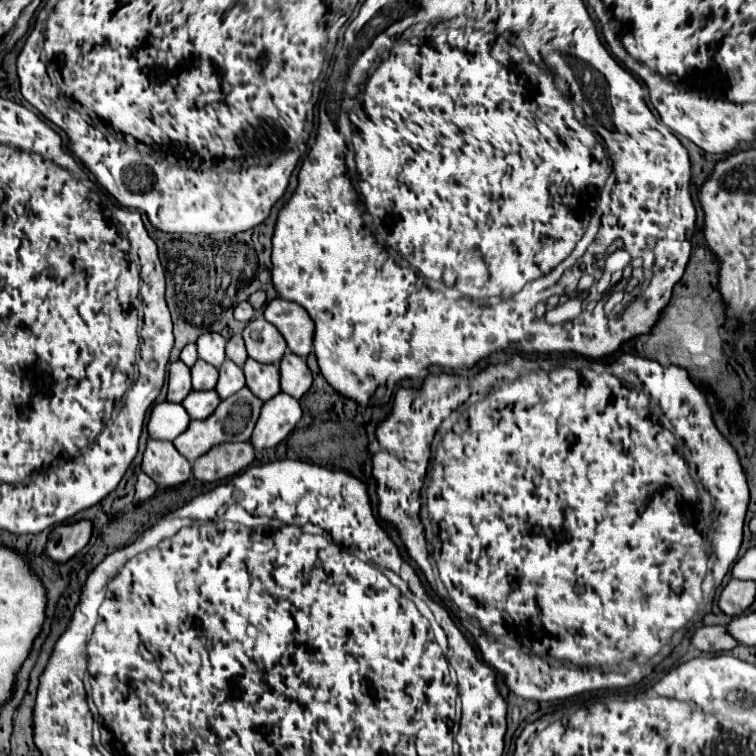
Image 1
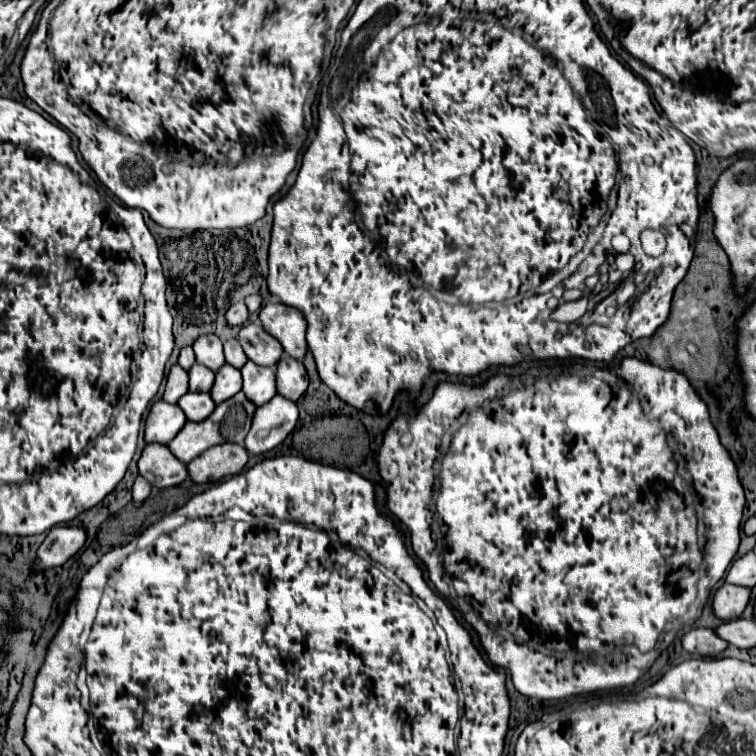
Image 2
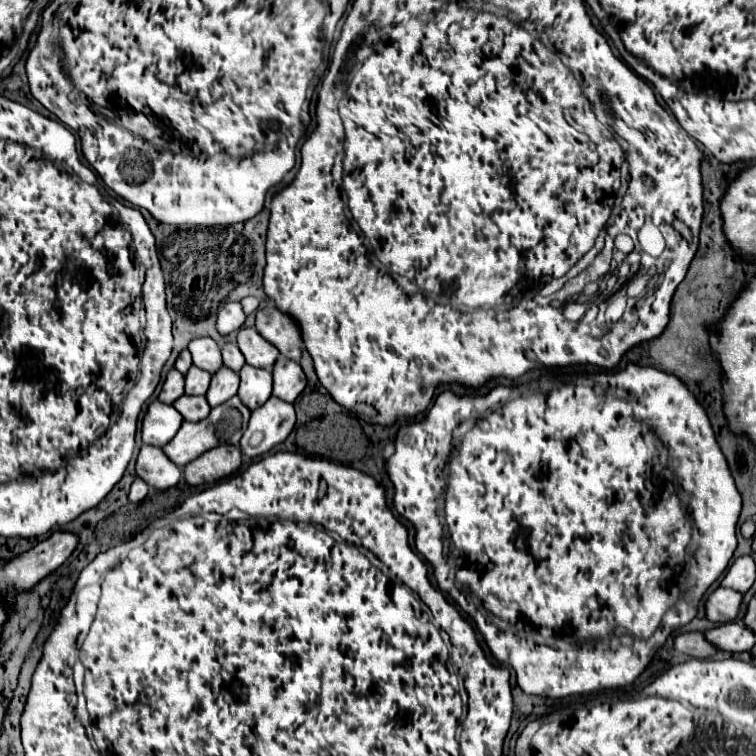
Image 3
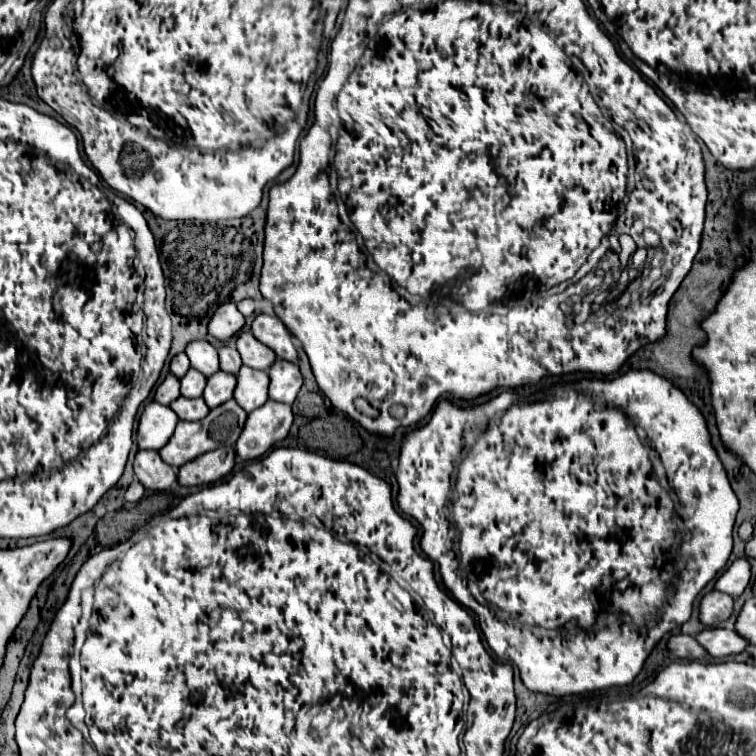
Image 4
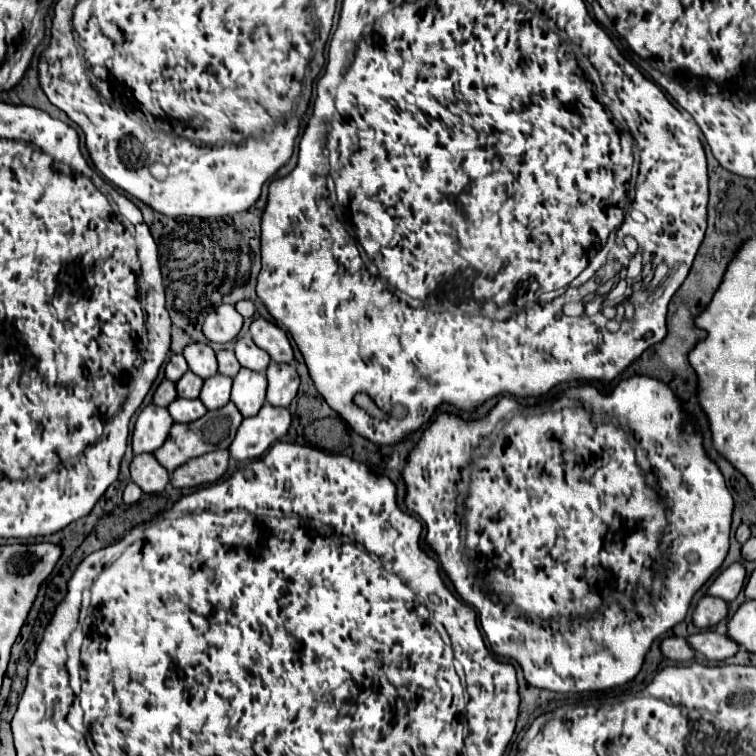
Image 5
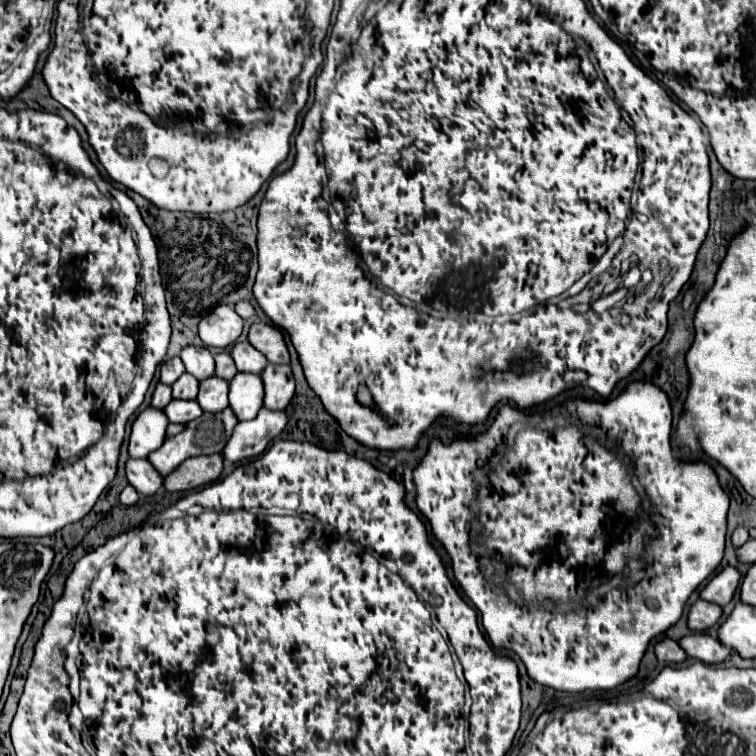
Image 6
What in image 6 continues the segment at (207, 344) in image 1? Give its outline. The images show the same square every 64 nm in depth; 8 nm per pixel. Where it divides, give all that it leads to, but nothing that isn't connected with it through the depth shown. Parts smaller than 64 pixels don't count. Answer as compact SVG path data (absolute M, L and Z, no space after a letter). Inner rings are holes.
M186 346L180 358L186 366L186 372L196 376L198 380L214 376L214 356L206 346Z

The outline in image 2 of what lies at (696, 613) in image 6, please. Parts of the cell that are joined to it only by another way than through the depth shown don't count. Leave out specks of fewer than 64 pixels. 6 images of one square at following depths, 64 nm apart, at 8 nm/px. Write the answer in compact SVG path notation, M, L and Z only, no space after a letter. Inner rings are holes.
M724 584L716 596L714 596L714 614L722 620L734 620L734 618L740 618L744 608L748 606L750 602L750 588L748 586L730 586L730 584Z

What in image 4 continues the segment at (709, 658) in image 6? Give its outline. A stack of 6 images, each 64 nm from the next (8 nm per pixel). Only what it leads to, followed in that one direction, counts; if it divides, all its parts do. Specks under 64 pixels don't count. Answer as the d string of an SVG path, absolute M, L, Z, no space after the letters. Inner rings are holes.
M708 628L708 630L702 630L700 634L696 634L696 640L714 658L738 654L748 646L748 640L740 638L740 634L736 634L734 628L730 628L730 630L726 630L726 628Z

